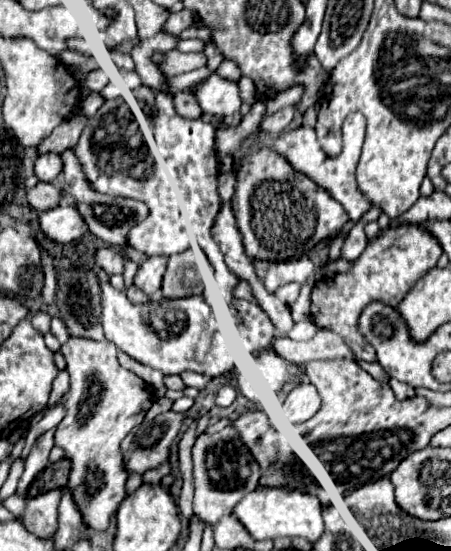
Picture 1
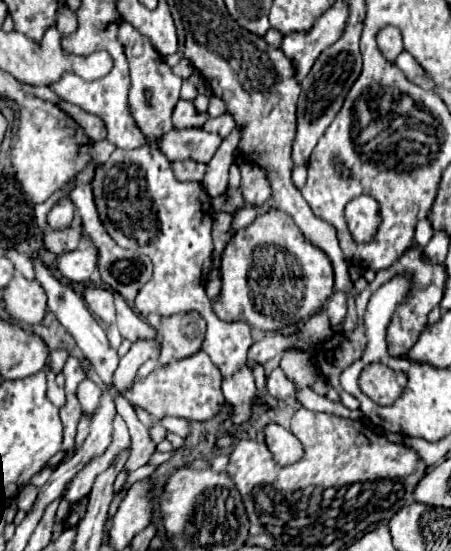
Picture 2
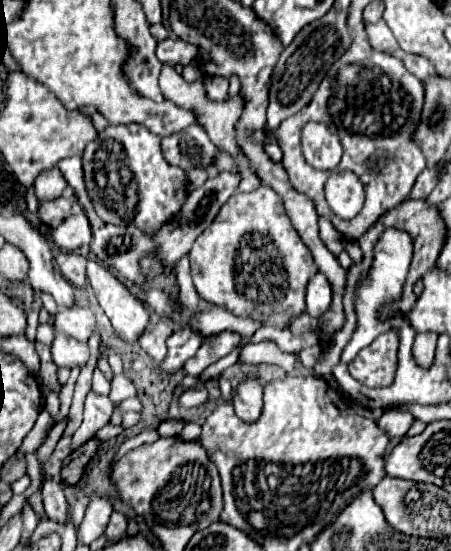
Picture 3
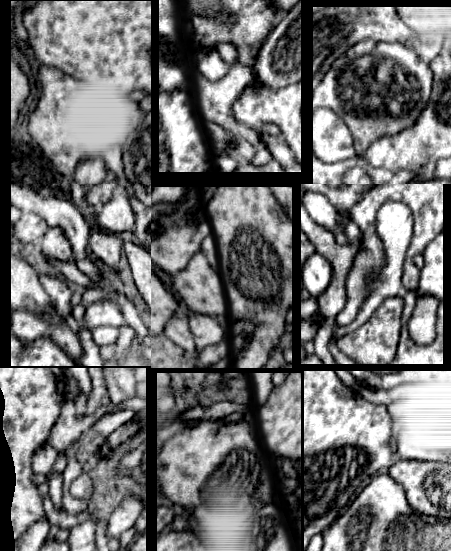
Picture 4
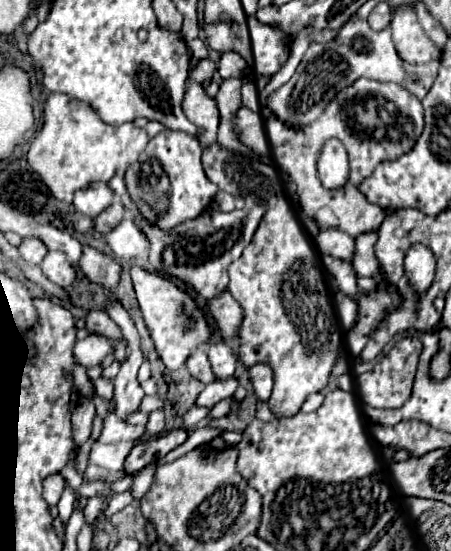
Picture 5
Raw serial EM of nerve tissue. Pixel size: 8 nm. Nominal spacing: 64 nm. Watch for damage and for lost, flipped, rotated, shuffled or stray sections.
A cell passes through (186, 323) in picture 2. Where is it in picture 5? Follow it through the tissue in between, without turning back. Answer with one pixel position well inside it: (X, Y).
(198, 363)

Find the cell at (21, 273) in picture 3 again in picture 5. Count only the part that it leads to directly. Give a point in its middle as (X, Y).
(57, 267)

